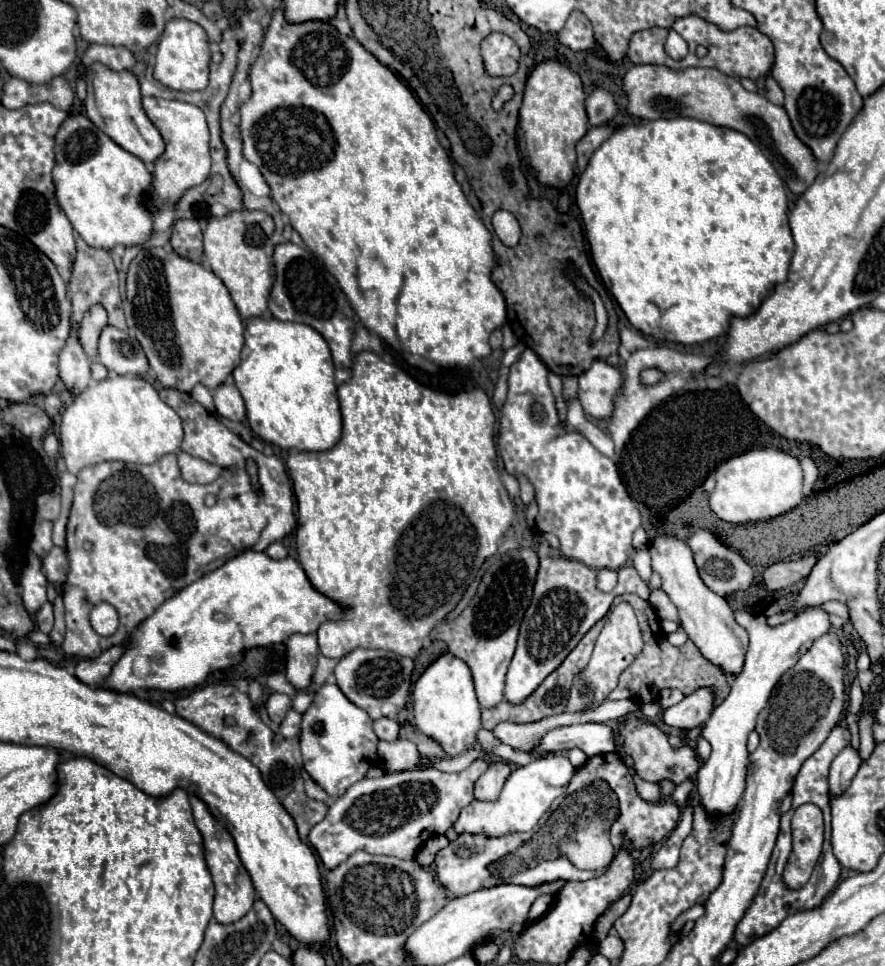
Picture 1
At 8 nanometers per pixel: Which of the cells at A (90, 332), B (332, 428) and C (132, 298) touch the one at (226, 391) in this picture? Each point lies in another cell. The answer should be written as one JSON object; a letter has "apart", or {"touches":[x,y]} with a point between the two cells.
{"A":"apart","B":{"touches":[241,397]},"C":{"touches":[220,385]}}

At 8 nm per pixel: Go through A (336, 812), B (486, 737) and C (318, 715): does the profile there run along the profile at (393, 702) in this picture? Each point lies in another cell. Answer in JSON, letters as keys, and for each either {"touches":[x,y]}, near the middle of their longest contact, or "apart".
{"A":"apart","B":"apart","C":{"touches":[352,701]}}

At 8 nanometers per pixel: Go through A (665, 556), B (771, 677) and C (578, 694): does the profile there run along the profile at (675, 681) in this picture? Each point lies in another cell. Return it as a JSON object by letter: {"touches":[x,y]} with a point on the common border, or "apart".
{"A":{"touches":[707,658]},"B":{"touches":[727,694]},"C":{"touches":[640,649]}}

